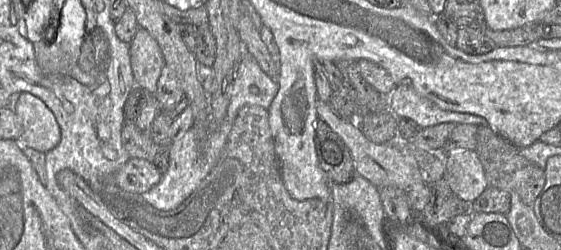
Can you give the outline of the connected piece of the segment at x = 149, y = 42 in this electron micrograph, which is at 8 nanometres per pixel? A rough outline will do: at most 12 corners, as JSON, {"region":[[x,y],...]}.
{"region":[[139,27],[129,43],[135,84],[154,94],[166,64]]}

